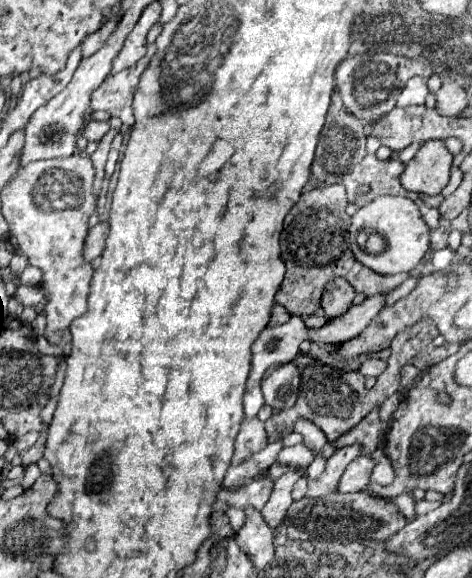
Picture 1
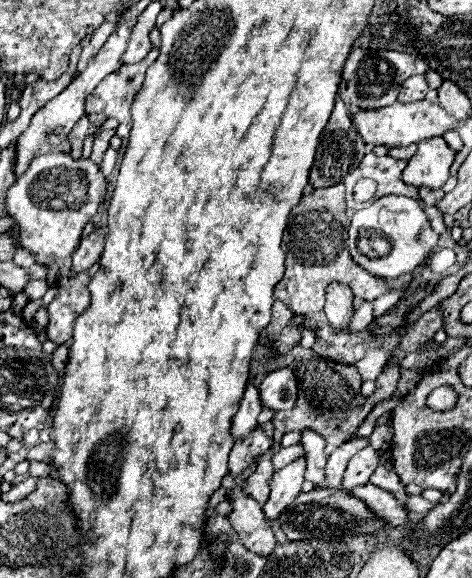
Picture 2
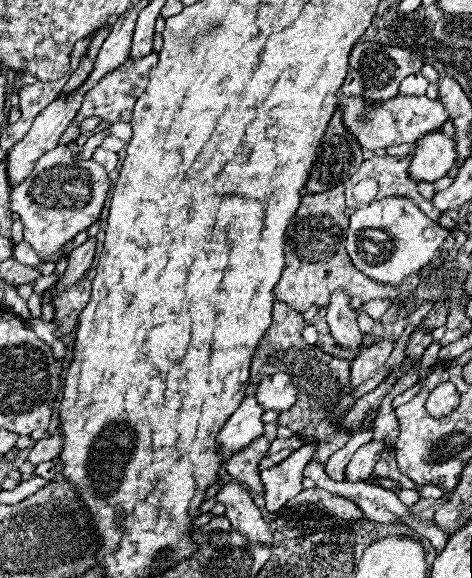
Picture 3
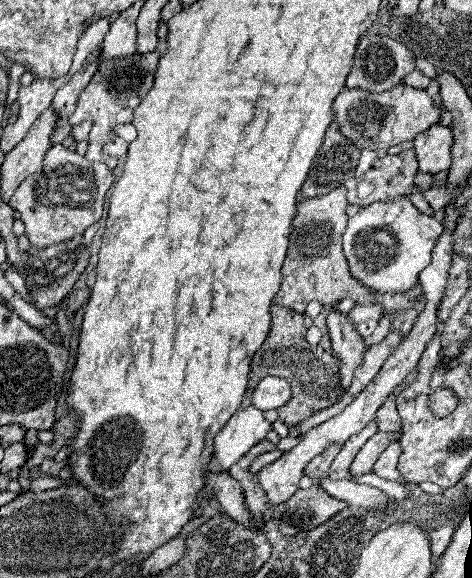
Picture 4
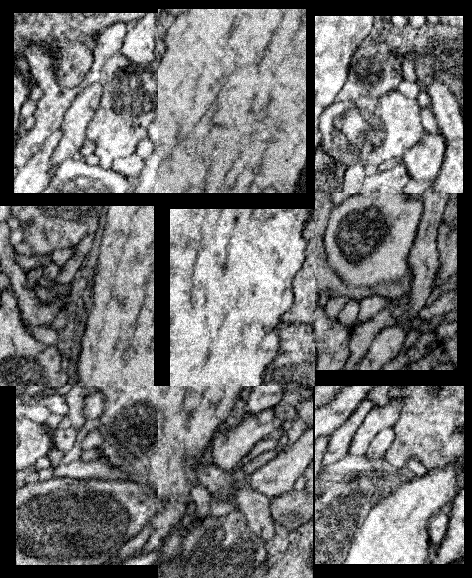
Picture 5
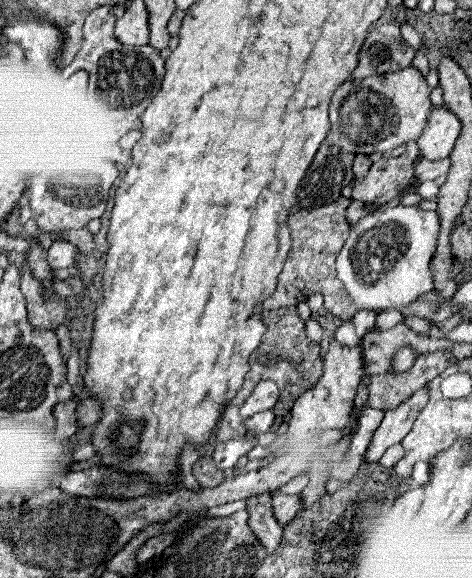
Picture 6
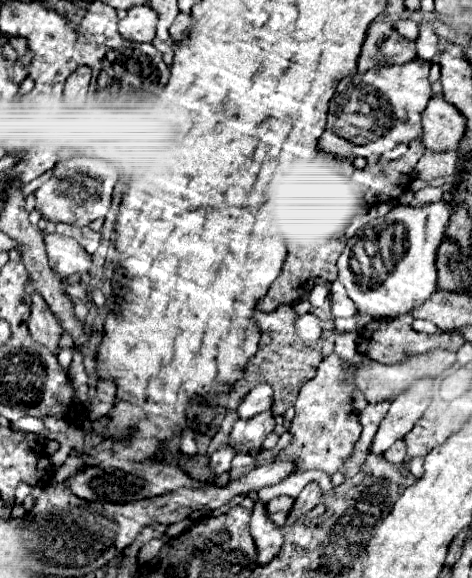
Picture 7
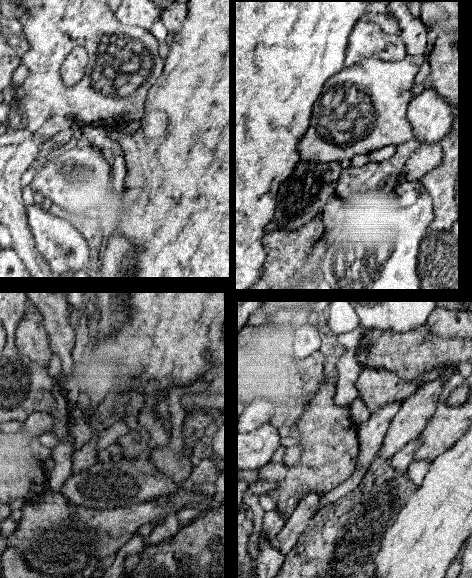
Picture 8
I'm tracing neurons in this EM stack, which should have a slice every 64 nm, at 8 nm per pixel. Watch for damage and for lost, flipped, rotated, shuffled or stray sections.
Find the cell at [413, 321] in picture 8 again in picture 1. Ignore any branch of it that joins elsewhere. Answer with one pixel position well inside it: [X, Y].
[407, 238]

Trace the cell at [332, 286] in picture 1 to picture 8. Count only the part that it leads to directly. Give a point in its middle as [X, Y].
[329, 444]

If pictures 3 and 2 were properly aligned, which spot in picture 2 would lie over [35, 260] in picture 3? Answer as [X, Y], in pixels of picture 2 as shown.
[35, 260]

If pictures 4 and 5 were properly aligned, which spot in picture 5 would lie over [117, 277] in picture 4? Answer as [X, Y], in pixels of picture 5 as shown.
[113, 290]

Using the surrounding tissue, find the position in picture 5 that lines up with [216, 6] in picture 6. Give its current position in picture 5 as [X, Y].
[207, 14]

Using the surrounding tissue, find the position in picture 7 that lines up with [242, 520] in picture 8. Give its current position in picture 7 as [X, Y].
[240, 507]

